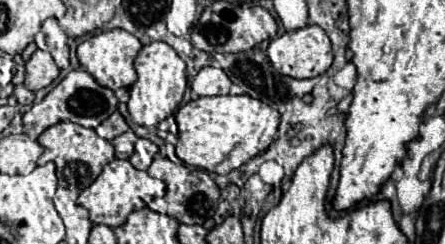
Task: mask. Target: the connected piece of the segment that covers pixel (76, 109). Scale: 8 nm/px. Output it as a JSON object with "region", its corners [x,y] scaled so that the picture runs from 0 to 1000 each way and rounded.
{"region":[[[173,283],[173,291],[155,291],[142,316],[142,332],[101,389],[101,406],[92,422],[79,422],[65,455],[52,463],[52,529],[56,529],[61,561],[83,570],[106,520],[115,520],[133,496],[178,504],[187,520],[218,520],[254,455],[263,455],[258,381],[240,357],[227,357],[196,291]]]}

